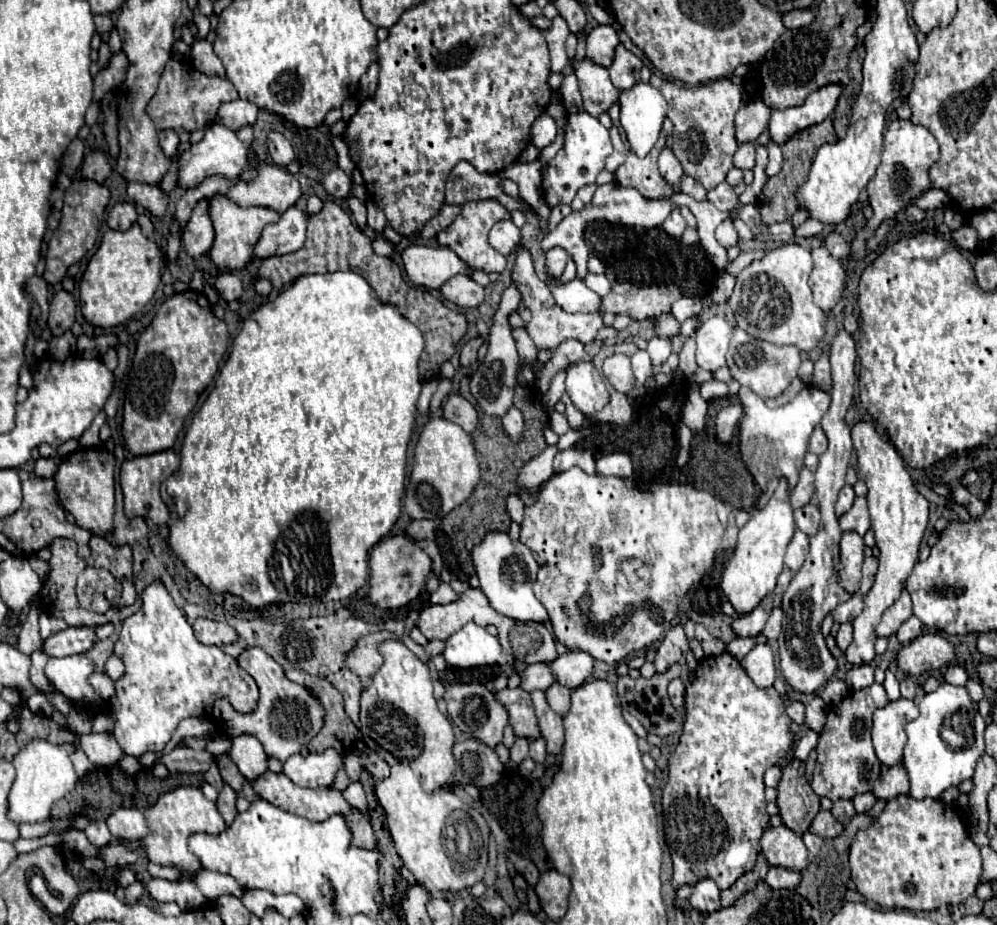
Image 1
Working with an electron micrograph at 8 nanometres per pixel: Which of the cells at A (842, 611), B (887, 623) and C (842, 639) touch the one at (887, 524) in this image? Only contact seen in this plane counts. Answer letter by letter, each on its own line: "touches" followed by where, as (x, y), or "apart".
A: touches (862, 609)
B: touches (884, 611)
C: touches (852, 637)

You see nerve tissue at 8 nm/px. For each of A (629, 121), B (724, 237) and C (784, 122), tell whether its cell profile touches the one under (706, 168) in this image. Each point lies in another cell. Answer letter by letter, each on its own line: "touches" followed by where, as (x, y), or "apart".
A: touches (662, 96)
B: apart
C: apart

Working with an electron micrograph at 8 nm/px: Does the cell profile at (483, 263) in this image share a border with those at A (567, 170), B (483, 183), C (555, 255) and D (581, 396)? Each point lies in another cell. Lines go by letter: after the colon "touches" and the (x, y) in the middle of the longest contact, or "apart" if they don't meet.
A: apart
B: touches (486, 199)
C: apart
D: apart

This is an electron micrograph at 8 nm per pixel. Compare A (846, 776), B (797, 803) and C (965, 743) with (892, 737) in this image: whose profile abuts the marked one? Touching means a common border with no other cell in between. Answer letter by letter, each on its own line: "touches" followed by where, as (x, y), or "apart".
A: touches (871, 732)
B: apart
C: touches (906, 733)

